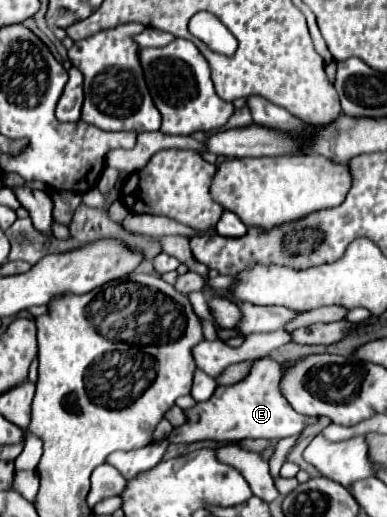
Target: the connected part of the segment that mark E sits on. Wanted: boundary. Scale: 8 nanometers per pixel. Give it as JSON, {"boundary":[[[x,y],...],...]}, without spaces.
{"boundary":[[[270,358],[254,360],[250,374],[234,386],[218,386],[214,396],[206,402],[196,404],[186,410],[188,422],[178,426],[170,434],[170,442],[174,444],[190,444],[198,440],[216,440],[216,442],[238,442],[244,438],[268,438],[280,440],[288,436],[300,436],[304,428],[318,422],[318,418],[302,418],[302,414],[294,412],[294,408],[286,402],[280,392],[280,364]]]}

